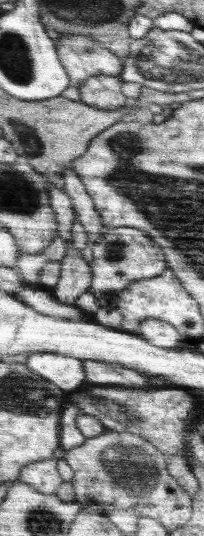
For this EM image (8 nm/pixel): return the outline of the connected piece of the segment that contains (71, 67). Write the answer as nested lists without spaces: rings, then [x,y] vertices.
[[[61,35],[54,44],[73,87],[77,87],[88,77],[99,74],[119,77],[121,73],[120,57],[93,39],[81,35]]]

